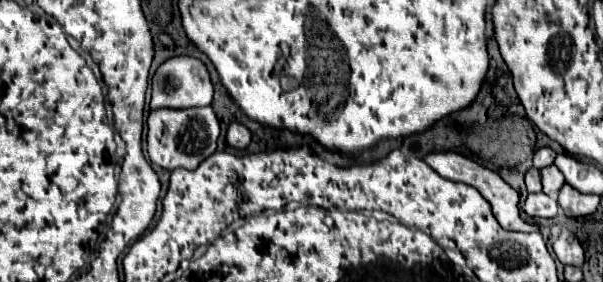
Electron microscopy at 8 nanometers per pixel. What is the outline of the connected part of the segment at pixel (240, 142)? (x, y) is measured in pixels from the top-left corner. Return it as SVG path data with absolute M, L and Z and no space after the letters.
M233 122L227 130L227 144L237 150L243 150L249 146L249 142L251 142L251 132L245 126Z

